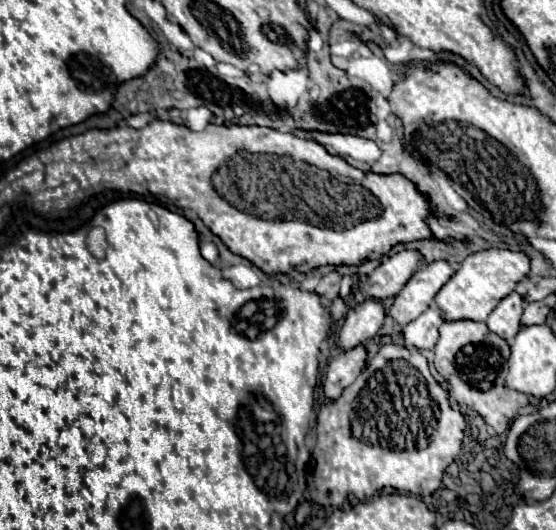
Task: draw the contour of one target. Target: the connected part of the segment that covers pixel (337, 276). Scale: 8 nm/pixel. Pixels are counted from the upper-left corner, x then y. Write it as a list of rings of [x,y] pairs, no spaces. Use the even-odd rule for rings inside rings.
[[[330,271],[326,277],[322,277],[322,281],[316,287],[316,293],[320,293],[324,299],[334,299],[340,291],[340,281],[342,281],[342,273],[338,271]]]

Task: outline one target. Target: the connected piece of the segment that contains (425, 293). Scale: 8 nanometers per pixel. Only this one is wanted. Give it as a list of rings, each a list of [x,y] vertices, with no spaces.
[[[434,261],[424,265],[396,295],[388,313],[394,317],[396,323],[408,325],[412,319],[424,313],[426,307],[434,303],[436,293],[452,275],[454,275],[454,269],[448,261]]]

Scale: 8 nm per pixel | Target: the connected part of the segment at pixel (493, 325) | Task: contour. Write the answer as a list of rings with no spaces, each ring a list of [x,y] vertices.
[[[518,293],[504,297],[504,301],[500,301],[500,305],[490,313],[490,317],[486,321],[488,329],[492,329],[492,333],[504,337],[506,341],[512,341],[522,327],[520,317],[524,311],[524,303],[526,303],[526,299]]]

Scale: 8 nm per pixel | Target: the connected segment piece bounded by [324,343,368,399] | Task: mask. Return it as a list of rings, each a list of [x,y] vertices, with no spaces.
[[[360,343],[348,351],[342,351],[328,365],[328,381],[324,381],[324,395],[338,399],[340,393],[360,375],[368,359],[368,343]]]

